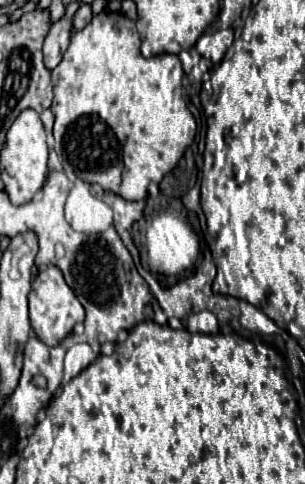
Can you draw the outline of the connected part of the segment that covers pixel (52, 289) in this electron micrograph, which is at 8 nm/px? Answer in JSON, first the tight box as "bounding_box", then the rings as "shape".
{"bounding_box":[28,265,84,347],"shape":[[[50,265],[38,273],[38,277],[32,283],[28,303],[30,303],[30,325],[32,325],[34,333],[38,335],[38,339],[50,347],[56,347],[66,335],[72,333],[72,327],[76,323],[84,321],[84,309],[82,309],[80,301],[76,299],[72,289],[66,285],[62,271],[54,265]]]}

